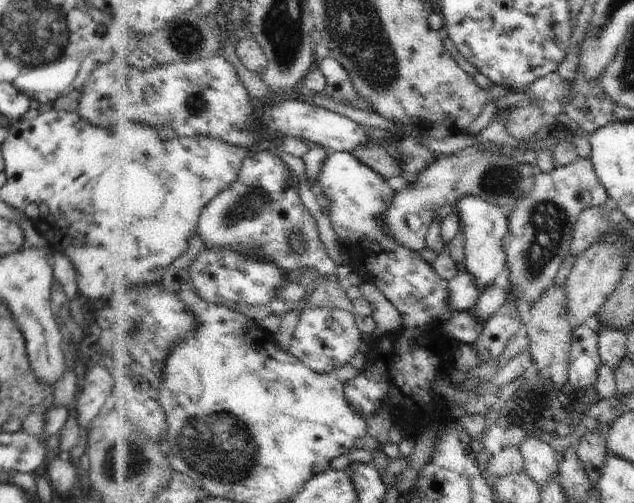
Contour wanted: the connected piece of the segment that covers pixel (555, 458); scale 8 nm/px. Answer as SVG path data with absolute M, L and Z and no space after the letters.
M531 436L519 446L526 460L526 470L541 483L550 481L559 470L561 458L543 438Z

